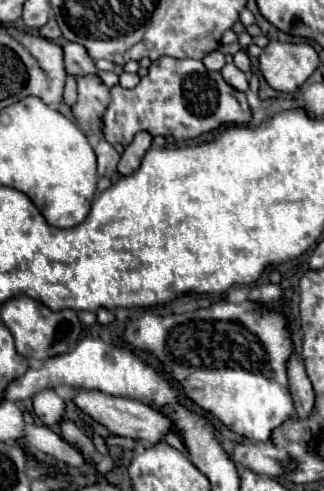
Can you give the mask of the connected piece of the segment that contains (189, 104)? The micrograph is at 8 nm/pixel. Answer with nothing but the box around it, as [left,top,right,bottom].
[103,57,251,147]

